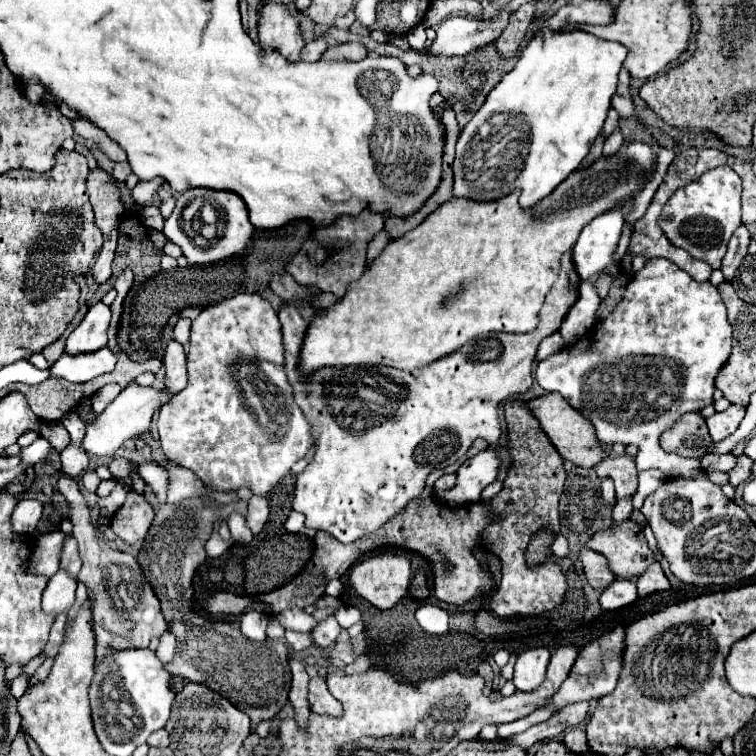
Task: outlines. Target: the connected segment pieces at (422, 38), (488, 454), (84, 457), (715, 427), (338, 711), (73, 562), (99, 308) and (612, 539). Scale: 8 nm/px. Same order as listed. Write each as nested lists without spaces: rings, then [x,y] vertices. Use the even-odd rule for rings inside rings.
[[[419,24],[406,35],[409,45],[419,52],[424,51],[427,41],[425,30],[426,27],[424,27],[422,24]]]
[[[482,451],[468,459],[456,473],[456,485],[446,491],[434,491],[434,499],[442,499],[442,503],[450,503],[450,507],[462,507],[466,503],[480,501],[480,495],[486,485],[496,479],[496,471],[500,467],[500,459],[496,451]]]
[[[71,442],[60,453],[60,461],[62,461],[62,471],[68,477],[78,477],[86,467],[88,467],[88,453],[83,451],[77,442]]]
[[[730,405],[726,411],[722,413],[714,413],[712,417],[706,419],[708,423],[708,431],[710,431],[710,437],[714,441],[722,441],[724,437],[728,437],[730,433],[734,433],[740,425],[740,421],[744,419],[744,413],[746,409],[738,407],[738,405]]]
[[[312,677],[308,685],[308,701],[310,709],[316,713],[328,713],[328,715],[342,715],[342,705],[330,695],[326,689],[326,681],[320,677]]]
[[[68,537],[66,543],[62,545],[62,555],[60,555],[60,569],[64,569],[70,577],[78,577],[78,571],[80,571],[80,555],[78,555],[78,545],[76,545],[76,539],[74,537]]]
[[[102,301],[94,303],[82,323],[70,333],[66,343],[66,353],[90,353],[106,345],[106,329],[110,323],[110,307]]]
[[[632,519],[618,523],[618,527],[598,531],[598,535],[592,535],[586,541],[586,547],[602,553],[616,577],[630,579],[634,575],[642,575],[642,571],[654,563],[654,555],[646,543],[642,527]]]

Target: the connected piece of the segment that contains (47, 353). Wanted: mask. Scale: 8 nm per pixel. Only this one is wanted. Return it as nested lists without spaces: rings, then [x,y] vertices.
[[[62,336],[42,351],[42,355],[46,357],[46,361],[48,361],[48,365],[50,365],[50,367],[54,365],[54,363],[60,358],[62,354],[58,353],[58,347],[60,347],[60,343],[64,343],[64,337]]]

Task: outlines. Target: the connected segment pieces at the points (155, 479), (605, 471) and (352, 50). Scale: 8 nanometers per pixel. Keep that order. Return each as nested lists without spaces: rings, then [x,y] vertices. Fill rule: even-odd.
[[[142,463],[142,465],[138,465],[138,475],[152,487],[152,491],[158,497],[158,501],[164,503],[166,501],[168,483],[170,483],[166,467],[162,467],[158,463]]]
[[[618,455],[614,459],[600,461],[594,471],[600,479],[612,477],[616,485],[616,497],[632,497],[638,488],[638,470],[634,458],[630,455]]]
[[[362,43],[334,45],[322,53],[322,61],[362,61],[366,57],[366,47]]]

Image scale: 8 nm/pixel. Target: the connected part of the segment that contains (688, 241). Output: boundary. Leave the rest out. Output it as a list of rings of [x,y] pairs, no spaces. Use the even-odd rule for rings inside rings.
[[[716,167],[676,191],[662,209],[658,225],[672,245],[706,261],[712,269],[720,269],[720,261],[728,251],[728,241],[740,225],[740,191],[742,183],[738,173],[730,167]]]

